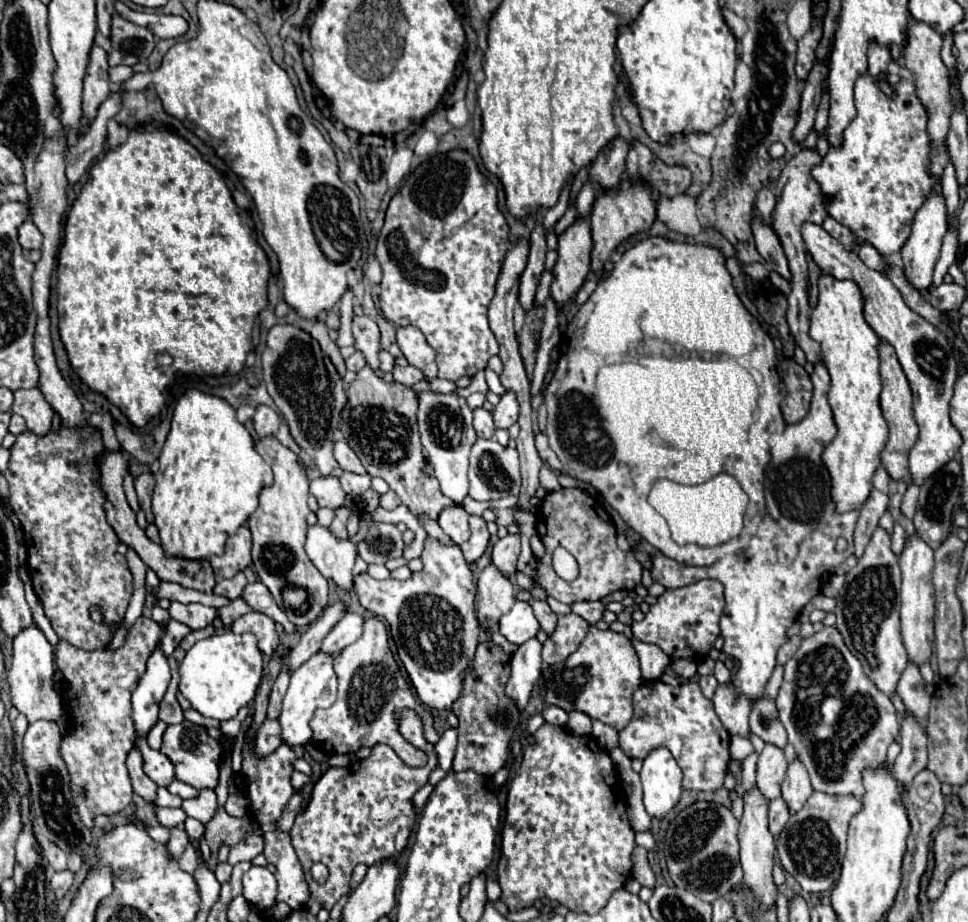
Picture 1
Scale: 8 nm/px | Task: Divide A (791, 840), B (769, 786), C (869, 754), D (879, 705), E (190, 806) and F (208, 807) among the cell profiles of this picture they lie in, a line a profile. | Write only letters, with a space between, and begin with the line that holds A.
A
B
C D
E F

